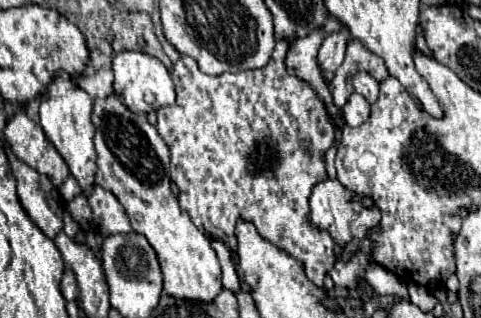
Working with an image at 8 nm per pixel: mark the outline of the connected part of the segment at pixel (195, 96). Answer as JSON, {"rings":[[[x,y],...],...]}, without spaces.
{"rings":[[[278,40],[272,58],[264,68],[238,74],[224,72],[220,76],[202,74],[190,56],[182,56],[172,68],[176,102],[158,110],[156,128],[172,152],[170,178],[178,188],[180,206],[190,214],[196,228],[212,234],[214,240],[220,240],[232,254],[236,254],[236,222],[252,222],[264,240],[300,260],[308,280],[322,288],[324,276],[336,264],[334,240],[326,230],[312,224],[308,200],[312,188],[328,180],[324,154],[334,144],[334,136],[316,90],[308,82],[286,72],[286,50],[288,44]]]}

